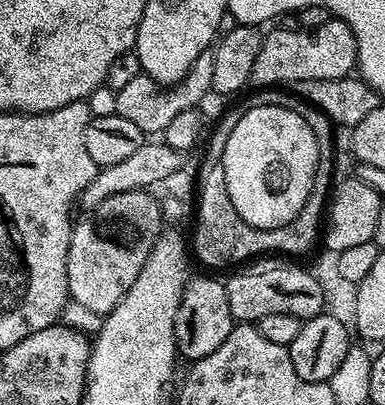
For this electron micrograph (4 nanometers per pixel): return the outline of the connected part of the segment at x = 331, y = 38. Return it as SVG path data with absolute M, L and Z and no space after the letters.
M331 18L319 28L286 29L275 26L263 35L260 54L256 54L256 62L252 62L250 84L266 88L269 84L286 84L292 86L308 78L340 78L347 79L355 71L356 38L352 30L343 20Z

